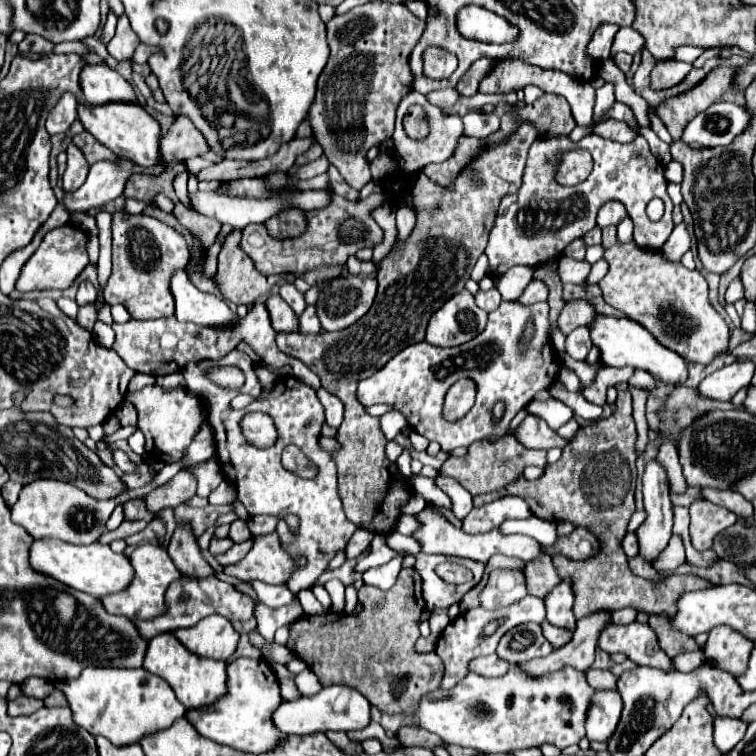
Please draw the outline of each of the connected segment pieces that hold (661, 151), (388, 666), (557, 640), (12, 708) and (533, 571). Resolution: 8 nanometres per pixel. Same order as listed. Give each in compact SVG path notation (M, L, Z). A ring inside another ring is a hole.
M639 125L638 133L647 140L651 152L663 166L666 166L669 162L671 162L672 157L669 145L663 142L652 129Z
M403 568L395 586L385 592L365 584L359 590L359 602L361 602L361 610L357 614L325 612L317 616L305 614L297 618L289 626L289 640L285 646L315 672L321 686L347 684L351 688L357 688L381 712L389 712L389 714L401 712L401 714L415 716L415 706L419 698L427 692L437 690L443 678L441 658L435 652L419 654L415 650L415 642L419 638L419 618L421 618L421 612L425 610L419 572L415 568Z
M547 620L541 624L541 628L543 628L543 636L545 636L555 648L563 646L563 644L569 642L571 636L573 636L571 630L563 630L563 628L559 628L559 626L551 626Z
M19 696L9 702L9 714L11 716L23 716L23 714L33 714L35 710L43 708L43 700L29 698L29 696Z
M542 553L539 558L533 558L531 562L527 562L525 586L527 586L528 594L543 598L557 584L559 584L559 574L549 554Z

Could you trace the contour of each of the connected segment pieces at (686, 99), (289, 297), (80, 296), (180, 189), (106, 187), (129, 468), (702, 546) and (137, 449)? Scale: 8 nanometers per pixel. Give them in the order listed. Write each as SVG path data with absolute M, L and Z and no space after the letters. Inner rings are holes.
M733 56L733 58L719 58L721 66L713 70L697 88L693 88L687 94L681 94L677 98L671 98L669 102L657 106L659 118L665 122L669 134L673 140L679 140L683 136L683 126L687 126L689 120L693 120L699 112L703 112L707 106L711 106L731 82L731 76L747 64L745 58Z
M289 282L281 284L279 288L279 296L283 296L283 300L293 308L295 314L301 314L305 310L305 300L303 300L303 294Z
M81 282L79 284L79 292L77 292L77 304L79 306L87 306L87 304L95 304L97 298L97 290L91 282Z
M179 172L179 174L173 178L173 188L175 188L175 194L179 196L179 200L181 200L183 204L191 206L189 200L187 200L187 172Z
M117 158L115 162L101 160L89 168L89 176L77 192L65 194L57 188L57 200L63 202L69 212L93 212L93 208L101 208L105 202L121 196L131 174L159 176L164 170L162 165L150 168L135 166L135 162L127 162L127 158Z
M115 450L113 452L113 462L123 470L123 472L133 472L135 464L129 460L129 456L123 450Z
M695 500L689 506L691 516L691 542L693 548L699 552L705 552L713 546L713 538L735 524L735 514L729 512L723 506L717 506L707 500Z
M137 430L137 432L129 438L129 446L131 446L131 450L133 450L135 454L139 454L139 456L145 454L145 438L143 438L143 432L141 432L141 430Z

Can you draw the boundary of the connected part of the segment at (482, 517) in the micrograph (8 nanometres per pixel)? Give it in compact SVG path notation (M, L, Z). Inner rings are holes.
M507 496L481 508L473 508L462 520L462 529L468 534L485 533L499 527L507 518L529 518L531 510L523 498Z

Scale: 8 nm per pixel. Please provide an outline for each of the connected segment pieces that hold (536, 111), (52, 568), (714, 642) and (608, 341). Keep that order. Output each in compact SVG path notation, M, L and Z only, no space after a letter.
M543 94L533 104L523 106L517 116L521 120L535 122L541 138L567 134L577 126L567 100L559 94Z
M33 540L29 550L29 566L73 590L87 592L95 598L125 590L133 580L133 568L127 556L115 554L107 544L95 542L89 546L75 546L63 540Z
M715 626L715 630L709 632L709 640L703 648L707 662L731 672L733 676L739 676L747 670L751 650L753 642L729 626Z
M597 314L591 324L587 326L591 332L591 342L593 346L599 350L601 354L601 362L605 366L633 366L633 368L643 368L647 372L651 372L655 378L663 380L665 384L679 384L687 378L687 364L685 360L667 350L665 346L661 346L653 334L649 334L643 326L639 326L639 322L633 322L629 318L623 316L605 316L605 314Z

